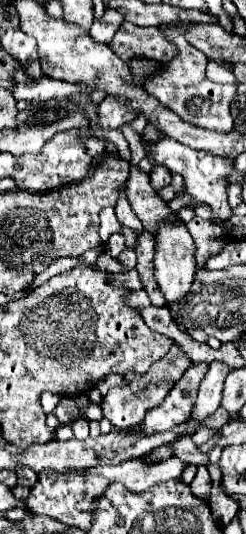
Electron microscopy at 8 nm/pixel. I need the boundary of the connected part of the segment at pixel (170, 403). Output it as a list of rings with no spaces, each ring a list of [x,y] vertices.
[[[207,362],[191,364],[185,370],[185,374],[181,376],[181,380],[165,396],[163,404],[147,412],[143,424],[139,426],[141,432],[157,434],[157,432],[171,430],[181,422],[187,422],[191,408],[193,408],[193,402],[197,398],[197,388],[199,388],[207,370],[209,370]]]

